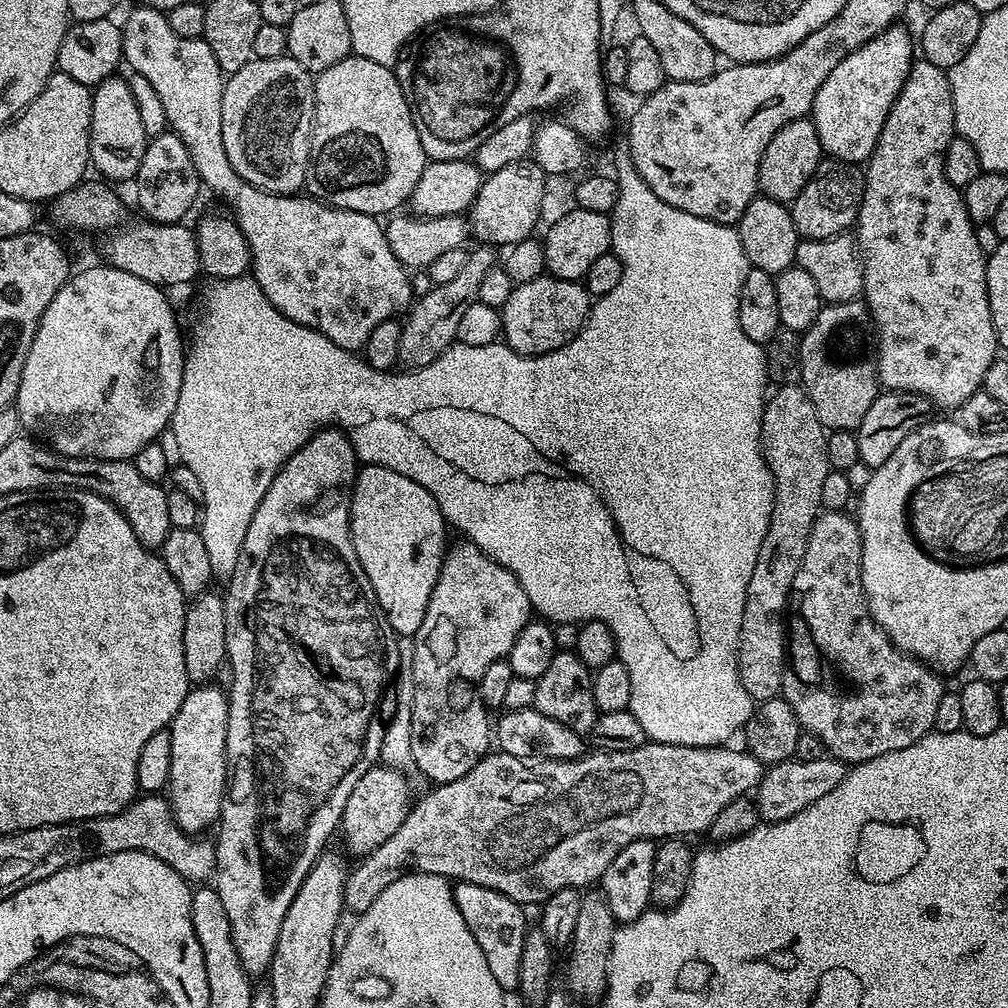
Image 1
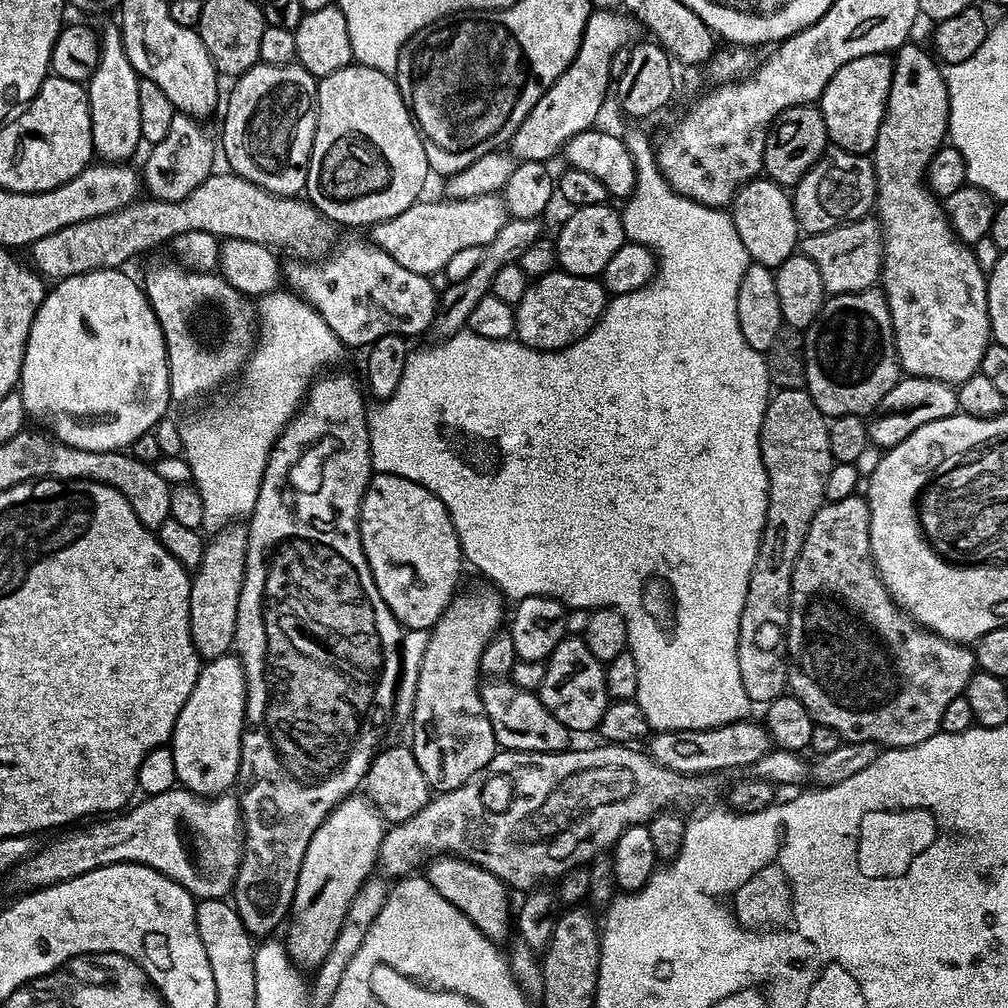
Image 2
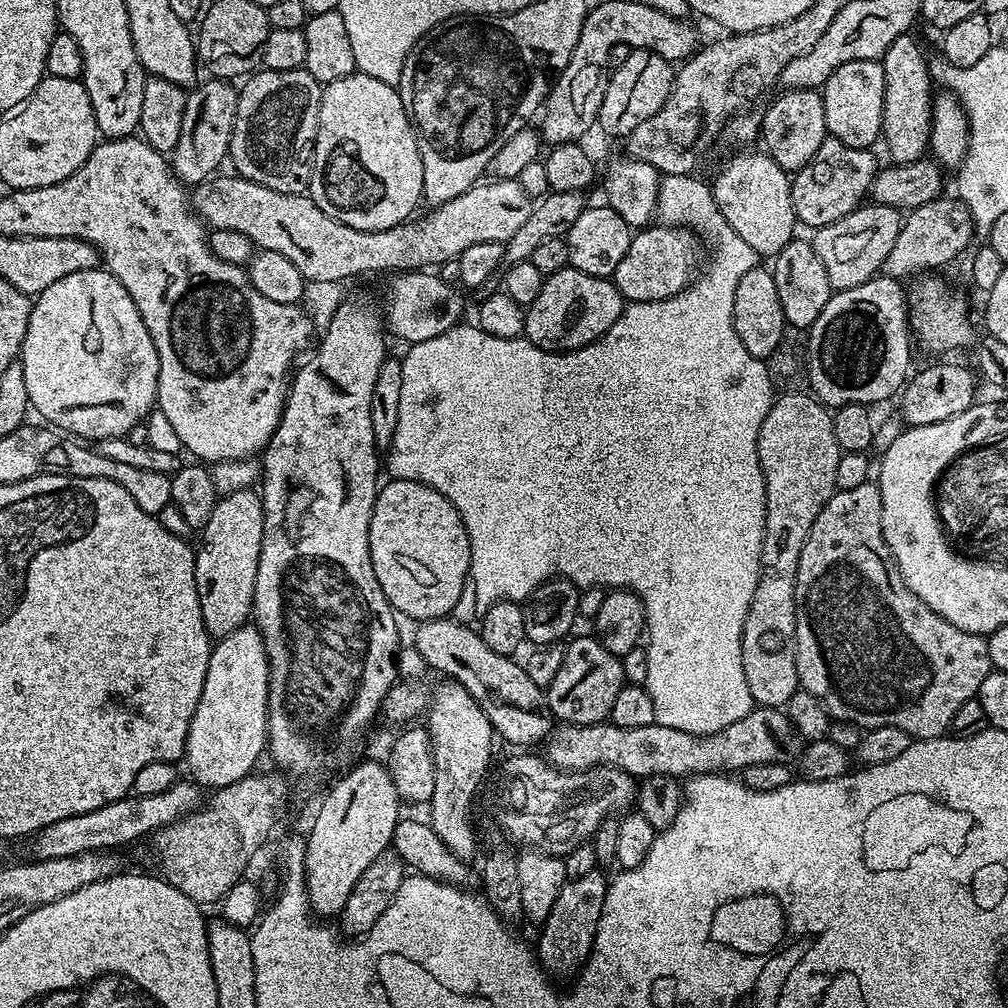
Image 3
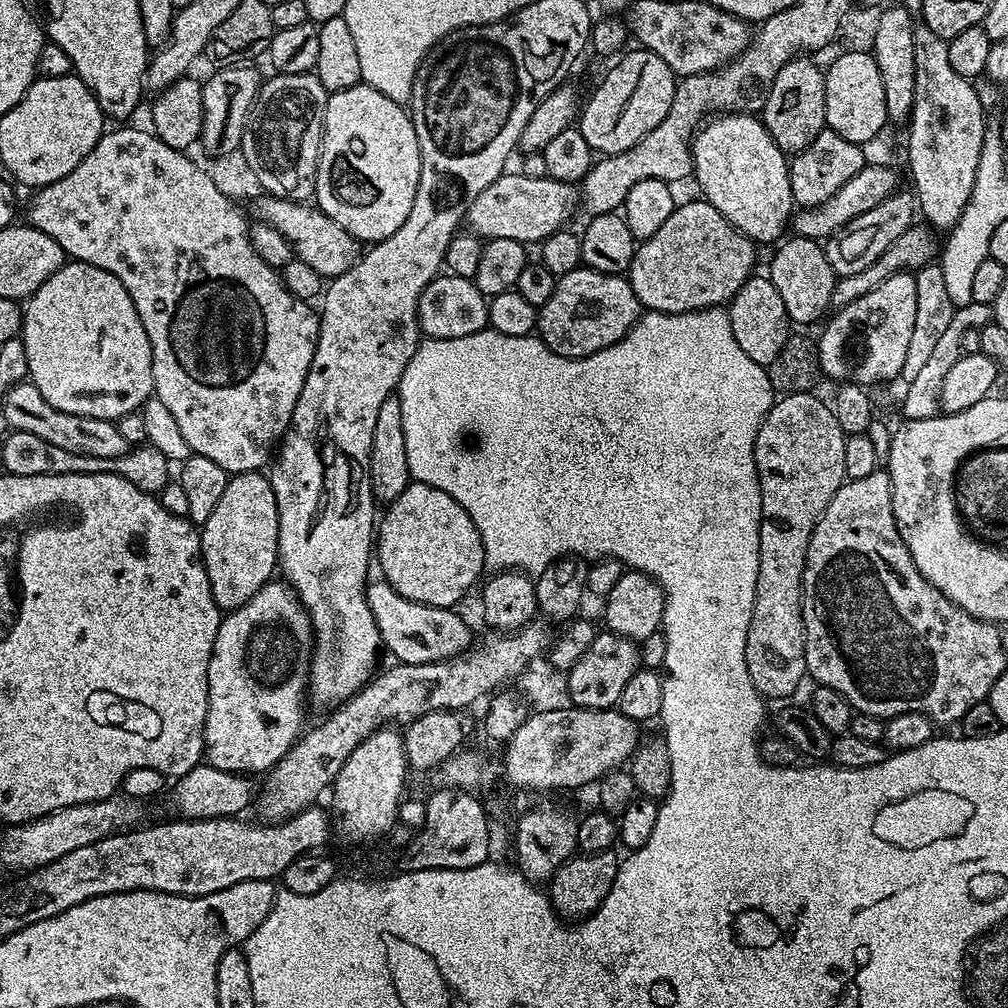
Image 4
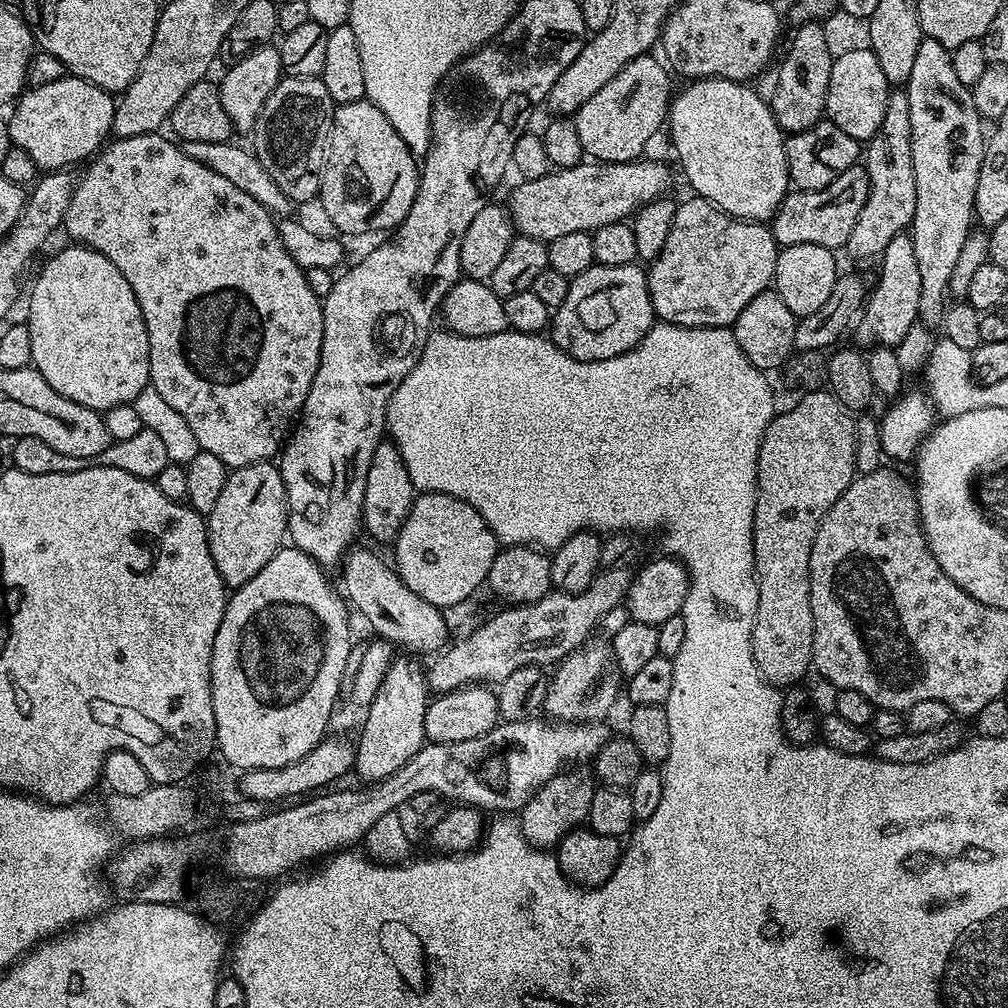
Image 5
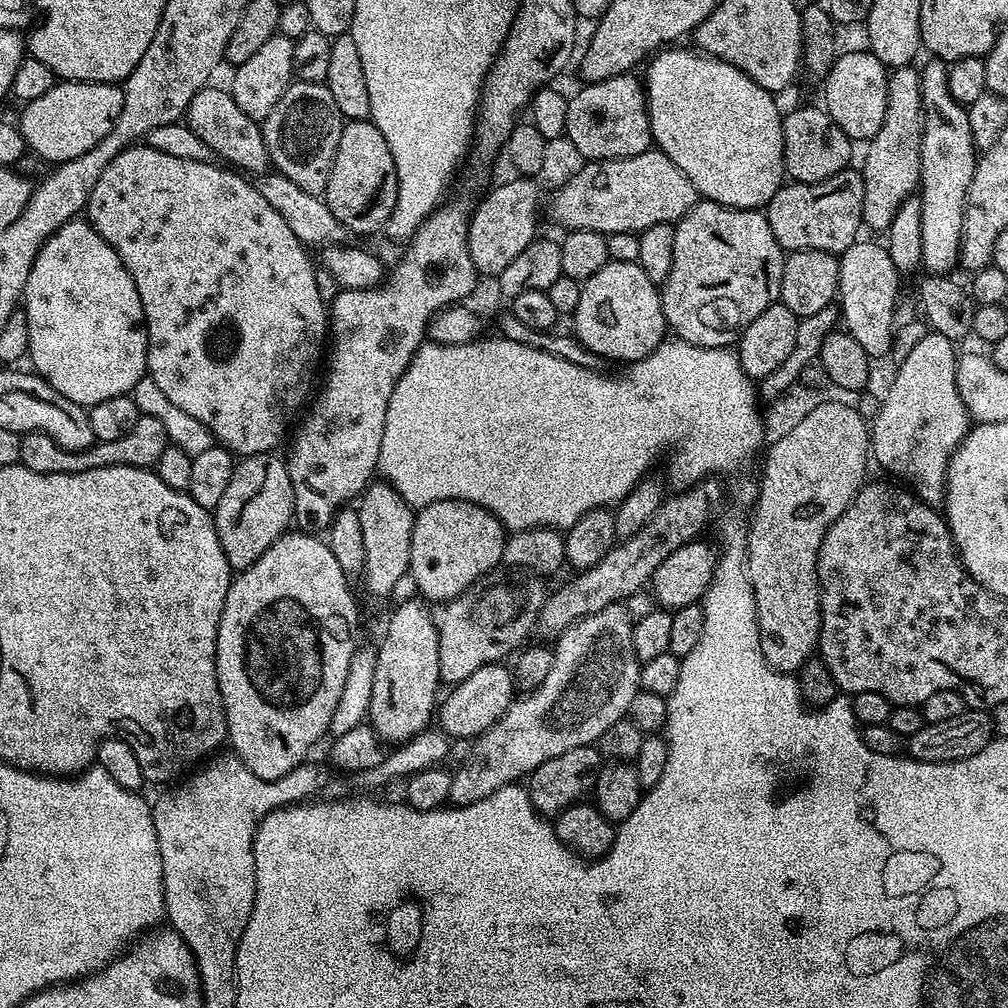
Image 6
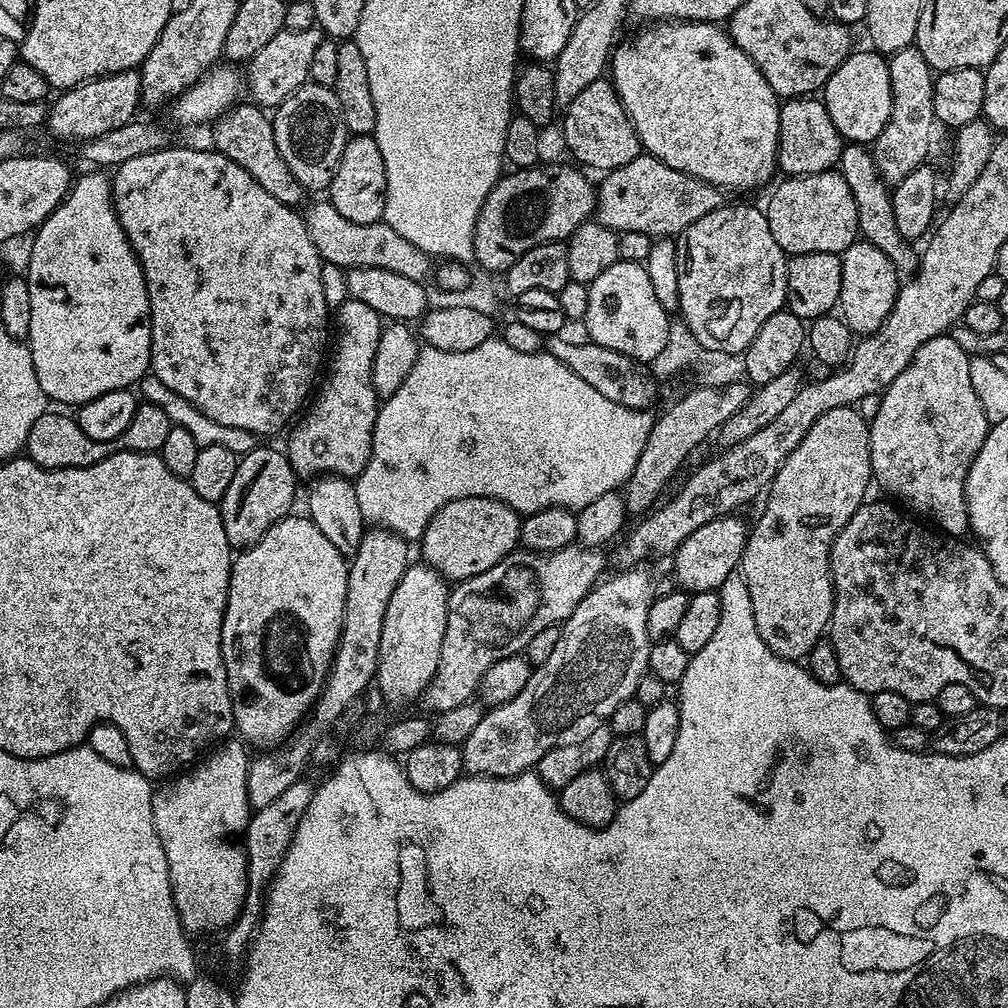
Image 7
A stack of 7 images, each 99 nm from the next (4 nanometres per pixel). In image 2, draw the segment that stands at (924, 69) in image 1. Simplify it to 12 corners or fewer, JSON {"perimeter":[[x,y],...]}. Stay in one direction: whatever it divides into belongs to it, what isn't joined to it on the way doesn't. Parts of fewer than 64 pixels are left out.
{"perimeter":[[896,49],[870,153],[901,373],[959,386],[988,277],[926,183],[937,57]]}

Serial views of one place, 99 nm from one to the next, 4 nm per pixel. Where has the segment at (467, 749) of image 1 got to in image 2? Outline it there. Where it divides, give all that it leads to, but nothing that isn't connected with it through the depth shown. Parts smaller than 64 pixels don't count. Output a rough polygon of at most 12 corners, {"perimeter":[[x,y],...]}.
{"perimeter":[[495,587],[457,595],[430,629],[410,747],[436,794],[498,751],[480,697],[501,631]]}

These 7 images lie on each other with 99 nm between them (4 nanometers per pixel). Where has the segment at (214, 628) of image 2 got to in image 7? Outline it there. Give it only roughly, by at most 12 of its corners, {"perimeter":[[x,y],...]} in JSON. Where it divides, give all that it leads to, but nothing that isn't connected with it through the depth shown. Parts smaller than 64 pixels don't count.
{"perimeter":[[287,455],[239,457],[218,505],[233,549],[254,546],[293,511]]}

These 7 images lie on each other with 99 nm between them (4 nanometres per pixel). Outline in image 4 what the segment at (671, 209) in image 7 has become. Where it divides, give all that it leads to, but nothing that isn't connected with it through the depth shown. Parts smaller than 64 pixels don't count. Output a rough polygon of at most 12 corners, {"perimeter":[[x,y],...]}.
{"perimeter":[[512,170],[468,204],[485,241],[539,245],[561,231],[578,188]]}

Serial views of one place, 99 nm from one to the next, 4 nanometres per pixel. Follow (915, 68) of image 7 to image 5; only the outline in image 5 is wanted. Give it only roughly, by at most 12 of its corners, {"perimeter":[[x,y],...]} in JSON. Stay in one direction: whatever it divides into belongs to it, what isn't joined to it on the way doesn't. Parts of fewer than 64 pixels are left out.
{"perimeter":[[889,91],[846,252],[879,257],[915,210],[910,101]]}

